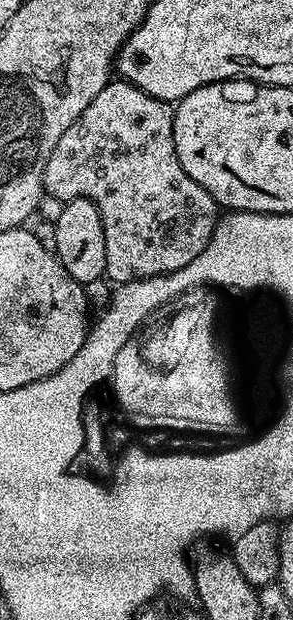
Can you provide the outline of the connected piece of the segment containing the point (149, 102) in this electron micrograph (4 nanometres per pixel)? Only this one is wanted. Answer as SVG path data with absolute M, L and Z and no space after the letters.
M122 78L112 79L85 106L81 118L61 134L61 142L53 146L49 162L43 171L43 190L48 197L66 202L82 196L97 206L103 219L107 239L106 279L112 285L129 284L164 276L189 266L211 240L219 223L221 209L214 198L203 189L181 166L173 142L174 107L161 98L145 94L137 86Z

